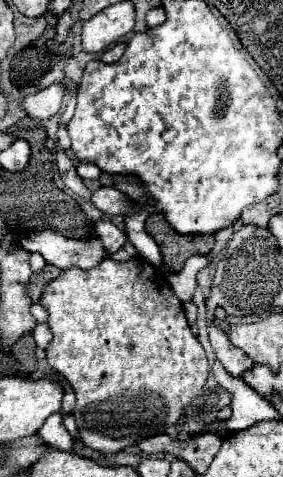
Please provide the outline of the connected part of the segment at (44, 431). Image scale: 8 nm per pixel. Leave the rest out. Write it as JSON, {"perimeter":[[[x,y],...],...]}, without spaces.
{"perimeter":[[[57,412],[57,414],[51,414],[47,418],[47,422],[41,426],[39,430],[39,436],[53,448],[57,450],[71,450],[73,448],[73,438],[69,436],[67,428],[63,426],[63,416]]]}

